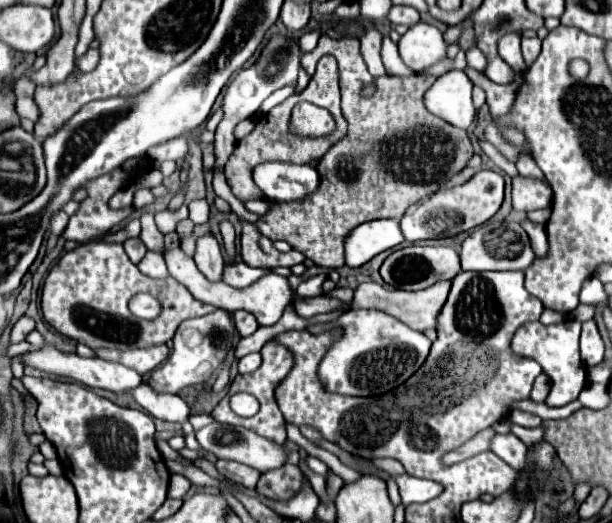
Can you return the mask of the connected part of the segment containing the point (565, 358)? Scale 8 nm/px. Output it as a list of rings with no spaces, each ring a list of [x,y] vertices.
[[[565,320],[562,324],[544,326],[540,322],[528,322],[520,326],[520,330],[514,334],[512,340],[512,352],[518,356],[526,356],[536,360],[544,374],[548,374],[552,388],[546,398],[548,406],[564,406],[578,398],[580,390],[588,384],[586,378],[586,366],[582,364],[579,350],[579,338],[582,324],[576,320]]]

